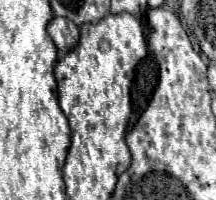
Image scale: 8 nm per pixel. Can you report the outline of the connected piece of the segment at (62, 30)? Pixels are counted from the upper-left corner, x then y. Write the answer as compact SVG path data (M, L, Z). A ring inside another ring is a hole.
M54 16L48 26L48 34L52 36L54 44L58 46L58 50L62 54L70 52L70 48L74 48L74 44L78 44L78 26L66 18Z

